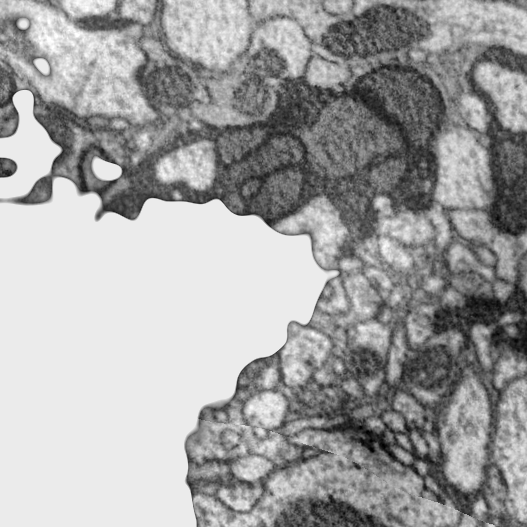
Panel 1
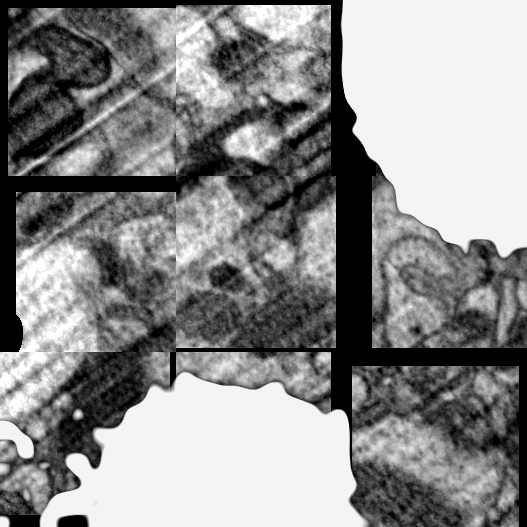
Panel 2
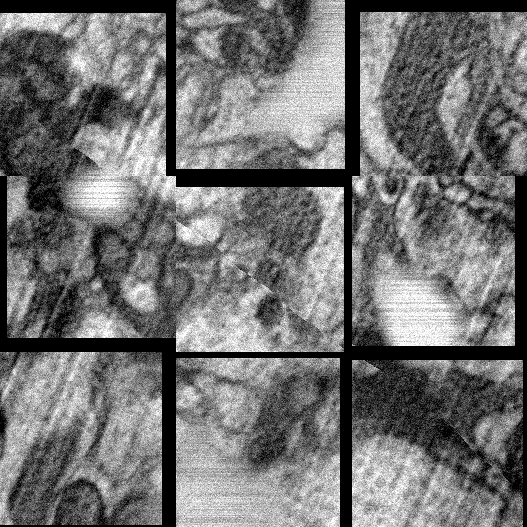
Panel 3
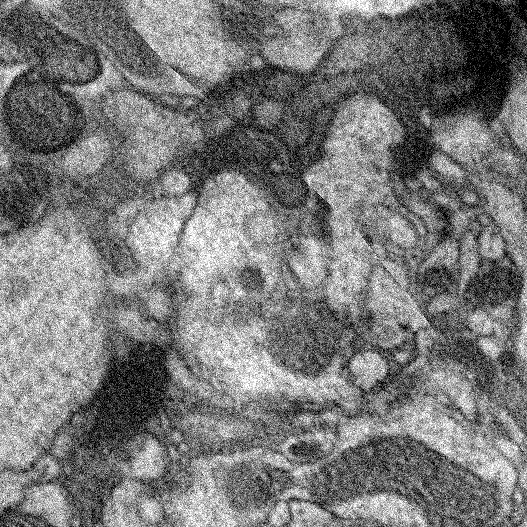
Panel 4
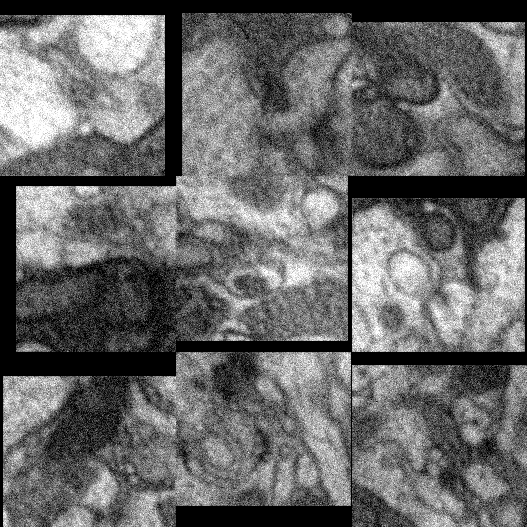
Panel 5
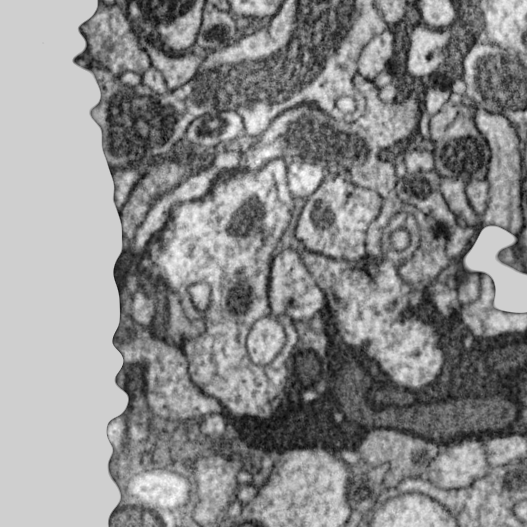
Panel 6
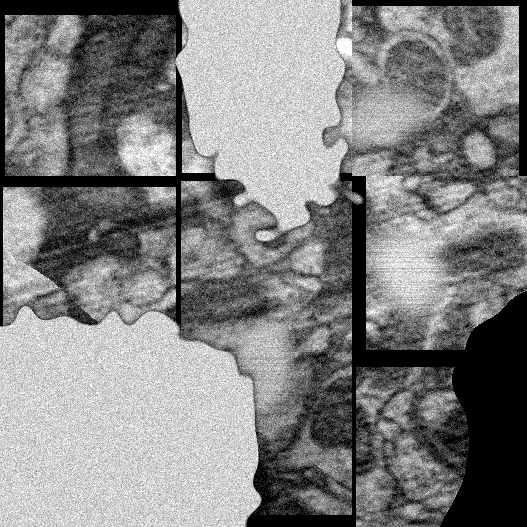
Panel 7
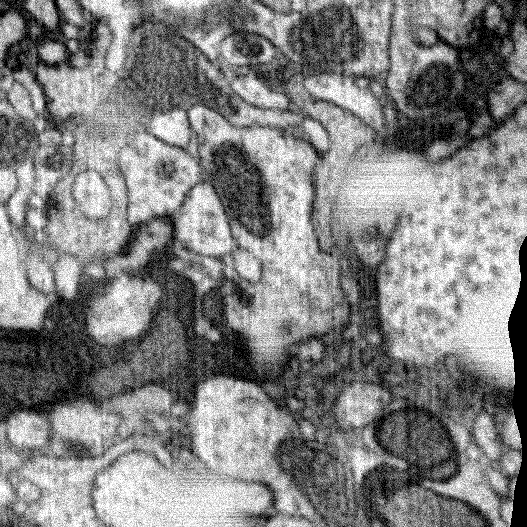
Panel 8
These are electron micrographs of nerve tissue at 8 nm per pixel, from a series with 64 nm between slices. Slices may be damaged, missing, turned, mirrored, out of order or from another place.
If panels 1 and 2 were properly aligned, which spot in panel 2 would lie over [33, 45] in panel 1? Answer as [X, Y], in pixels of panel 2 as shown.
[126, 24]

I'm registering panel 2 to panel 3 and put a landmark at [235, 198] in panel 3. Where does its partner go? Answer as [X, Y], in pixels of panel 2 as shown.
[308, 295]

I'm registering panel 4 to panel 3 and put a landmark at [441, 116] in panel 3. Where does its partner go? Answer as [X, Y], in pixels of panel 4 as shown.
[379, 494]

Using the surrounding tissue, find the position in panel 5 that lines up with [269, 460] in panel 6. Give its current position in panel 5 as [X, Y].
[11, 151]

